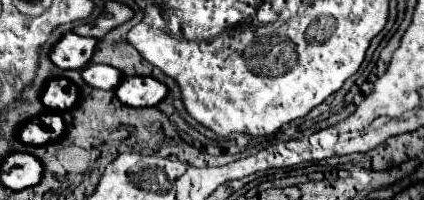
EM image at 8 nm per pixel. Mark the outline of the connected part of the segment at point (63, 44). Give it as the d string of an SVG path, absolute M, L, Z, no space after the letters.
M65 34L53 46L49 60L53 62L53 66L57 66L61 70L83 68L91 60L95 44L97 44L97 40L93 40L93 38L83 38L77 34Z

